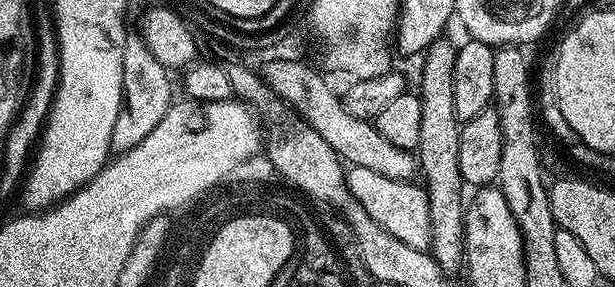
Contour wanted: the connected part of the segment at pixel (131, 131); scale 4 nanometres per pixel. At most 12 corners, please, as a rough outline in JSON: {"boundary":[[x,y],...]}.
{"boundary":[[128,34],[111,151],[126,153],[173,104],[169,71]]}

